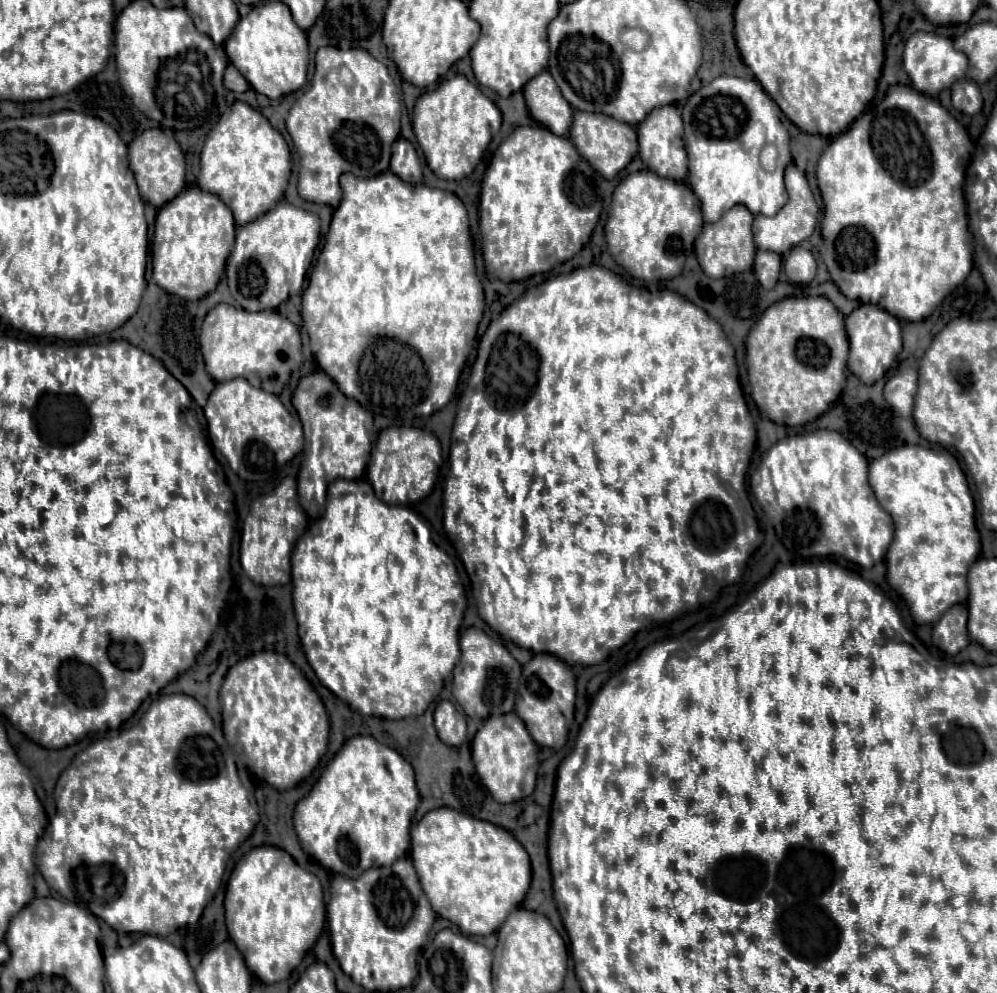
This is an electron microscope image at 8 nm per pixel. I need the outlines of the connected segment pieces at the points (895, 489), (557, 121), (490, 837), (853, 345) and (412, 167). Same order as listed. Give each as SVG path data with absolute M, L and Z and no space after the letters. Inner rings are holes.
M901 446L869 464L869 484L879 504L893 516L895 538L887 552L887 580L907 602L917 624L935 624L953 604L967 600L967 570L979 556L981 540L975 528L975 504L957 458L947 450Z
M547 70L529 80L529 84L523 88L523 94L533 120L557 136L565 136L569 132L573 108L561 96L561 92L557 92L557 84L553 84L553 78Z
M437 808L427 812L411 830L411 862L433 910L441 918L457 924L467 936L489 936L497 932L505 922L505 916L523 902L531 884L529 854L505 828L465 816L453 808Z
M863 304L845 318L845 330L849 336L849 360L847 360L849 370L865 384L873 384L879 378L883 378L889 366L895 362L897 354L901 352L899 320L879 306Z
M397 138L393 142L393 156L391 156L391 172L397 174L407 184L421 182L421 166L413 144L405 138Z

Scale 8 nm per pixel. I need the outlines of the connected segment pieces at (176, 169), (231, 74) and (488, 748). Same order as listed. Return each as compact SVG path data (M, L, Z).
M159 128L145 130L141 136L131 140L129 166L135 174L141 198L155 208L161 208L163 204L173 200L173 196L177 196L185 188L185 156L183 156L177 140L165 136Z
M229 64L225 70L225 88L233 92L245 92L249 88L249 82L241 76L241 72L237 72L233 64Z
M515 714L489 716L473 738L473 764L483 784L497 802L515 802L529 796L535 788L539 746L529 736L523 720Z

